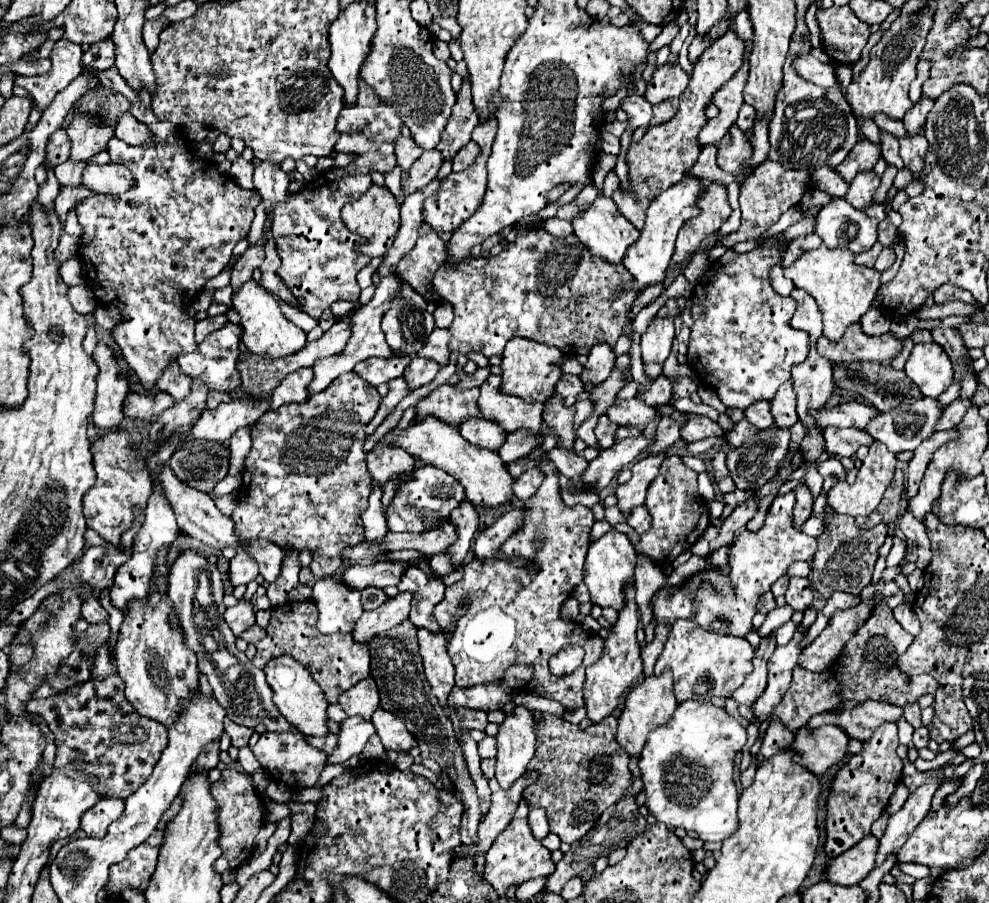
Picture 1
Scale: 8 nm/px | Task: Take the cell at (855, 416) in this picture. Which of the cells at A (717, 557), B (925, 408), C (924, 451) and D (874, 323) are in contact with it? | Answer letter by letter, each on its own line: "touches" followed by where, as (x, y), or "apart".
A: apart
B: touches (870, 421)
C: apart
D: apart

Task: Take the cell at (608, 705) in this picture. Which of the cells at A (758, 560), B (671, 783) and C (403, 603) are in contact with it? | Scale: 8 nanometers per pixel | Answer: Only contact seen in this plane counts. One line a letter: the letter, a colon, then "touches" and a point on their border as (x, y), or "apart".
A: touches (642, 662)
B: apart
C: apart

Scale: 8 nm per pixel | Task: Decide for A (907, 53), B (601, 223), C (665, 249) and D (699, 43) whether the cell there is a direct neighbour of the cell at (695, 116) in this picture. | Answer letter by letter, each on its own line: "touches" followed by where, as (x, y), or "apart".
A: apart
B: touches (623, 215)
C: touches (657, 196)
D: touches (702, 52)

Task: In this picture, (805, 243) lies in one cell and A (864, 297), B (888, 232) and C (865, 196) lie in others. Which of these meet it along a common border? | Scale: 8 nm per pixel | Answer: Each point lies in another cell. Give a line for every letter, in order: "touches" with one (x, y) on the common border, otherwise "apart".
A: touches (802, 255)
B: apart
C: apart

